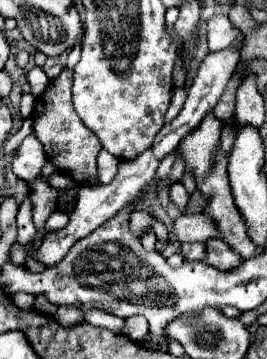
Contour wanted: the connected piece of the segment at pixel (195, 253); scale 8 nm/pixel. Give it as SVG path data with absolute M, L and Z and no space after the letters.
M183 244L181 254L185 260L195 262L195 260L205 260L205 244Z

